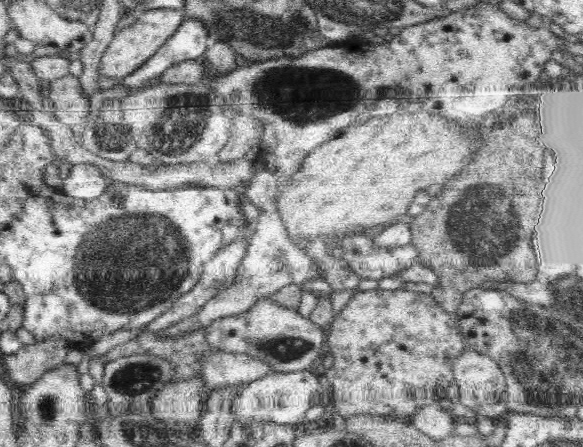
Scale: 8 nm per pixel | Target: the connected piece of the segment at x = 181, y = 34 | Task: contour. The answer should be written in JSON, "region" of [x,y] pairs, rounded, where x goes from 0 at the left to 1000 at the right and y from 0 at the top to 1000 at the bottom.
{"region":[[[319,43],[304,72],[240,152],[204,179],[209,192],[240,201],[257,177],[274,170],[288,150],[316,134],[348,132],[358,96],[358,69],[346,47]]]}

